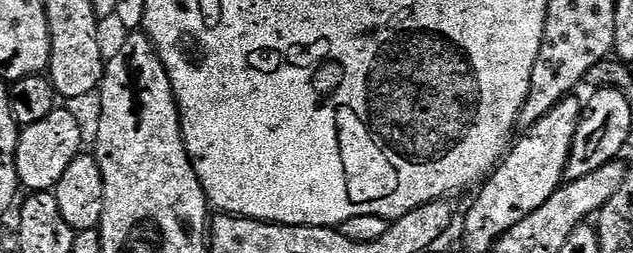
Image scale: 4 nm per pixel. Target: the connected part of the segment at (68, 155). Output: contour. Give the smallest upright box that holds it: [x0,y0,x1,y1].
[17,109,85,193]

